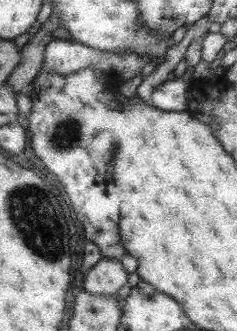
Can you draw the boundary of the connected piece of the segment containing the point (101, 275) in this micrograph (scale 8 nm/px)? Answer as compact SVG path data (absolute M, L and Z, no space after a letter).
M99 260L83 283L84 291L92 294L118 294L129 282L130 273L121 260Z

